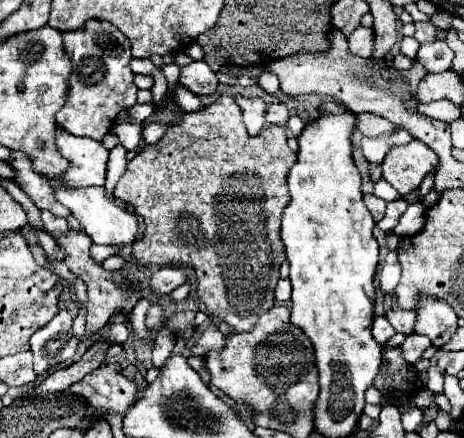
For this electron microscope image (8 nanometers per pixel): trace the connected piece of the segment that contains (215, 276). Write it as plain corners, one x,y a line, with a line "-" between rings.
218,95
210,105
202,107
200,111
192,111
192,113
184,113
182,119
174,125
168,127
166,135
160,139
160,143
152,143
152,145
144,145
136,157
132,161
128,161
128,167
124,171
124,175
120,177
120,181
116,183
114,195
120,197
122,201
130,203
136,213
144,219
146,223
146,231
144,235
132,245
132,263
136,263
138,267
156,267
156,265
186,265
190,269
194,269
196,273
196,293
198,299
204,303
206,313
210,317
210,325
202,331
202,335
196,339
196,343
190,347
192,355
200,355
206,357
210,351
222,351
222,347
226,345
226,335
220,331
220,323
226,323
230,327
230,335
234,335
234,331
252,331
254,325
258,323
258,317
266,311
270,311
276,301
274,301
274,287
280,279
278,267
282,265
282,261
286,259
284,255
284,243
280,239
280,219
282,219
282,209
286,207
286,203
290,201
288,195
288,185
286,185
286,175
288,169
294,165
296,161
296,153
290,151
290,147
286,145
286,131
278,125
270,125
266,127
260,135
250,137
244,129
244,121
242,121
242,109
236,105
236,101
230,95

